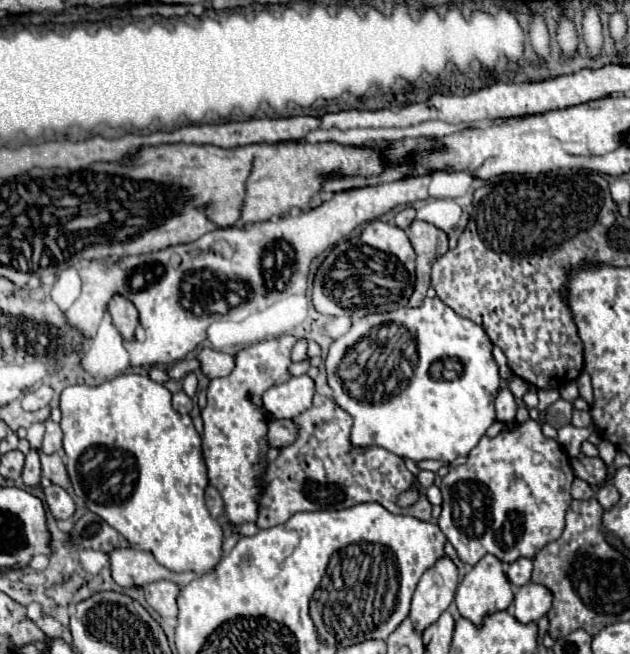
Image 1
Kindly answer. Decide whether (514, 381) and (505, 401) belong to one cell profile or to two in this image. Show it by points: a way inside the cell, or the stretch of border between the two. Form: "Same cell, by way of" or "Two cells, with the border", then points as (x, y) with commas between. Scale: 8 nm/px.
Two cells, with the border (505, 384), (513, 392), (513, 395), (519, 402)

